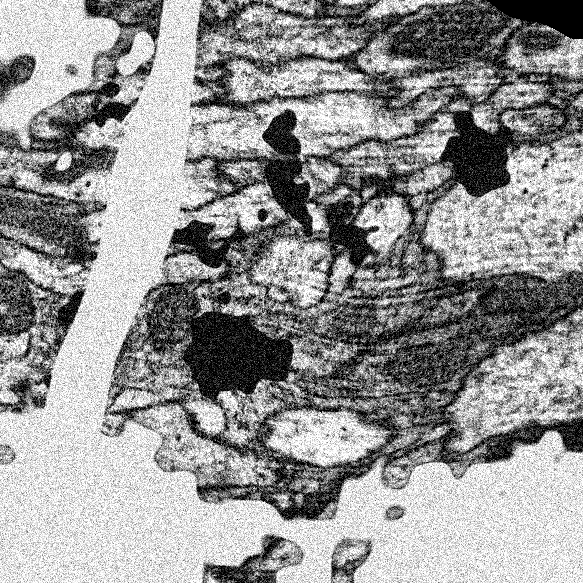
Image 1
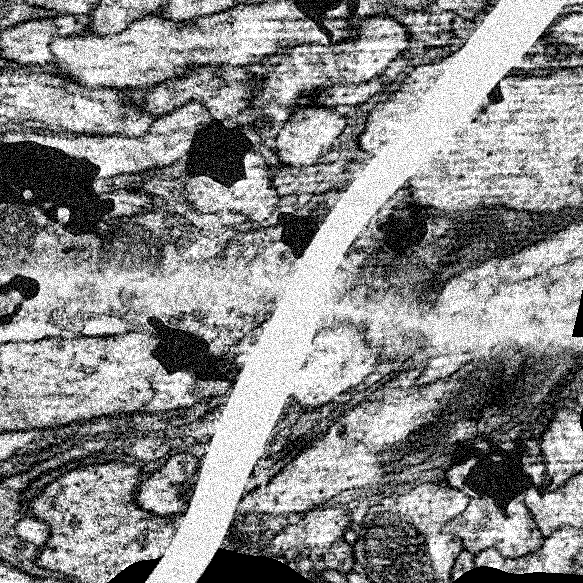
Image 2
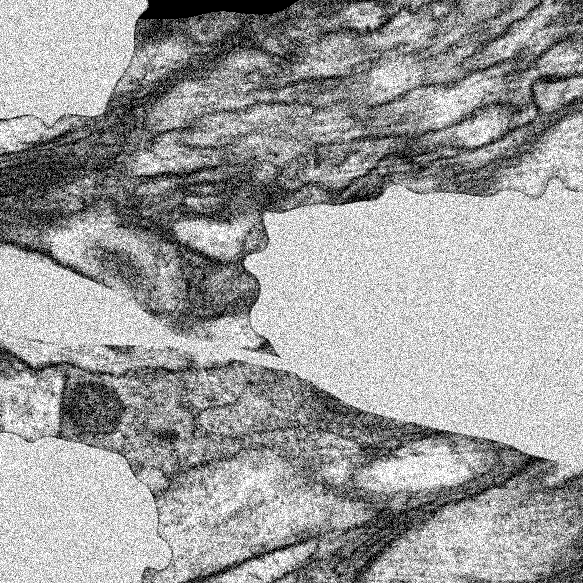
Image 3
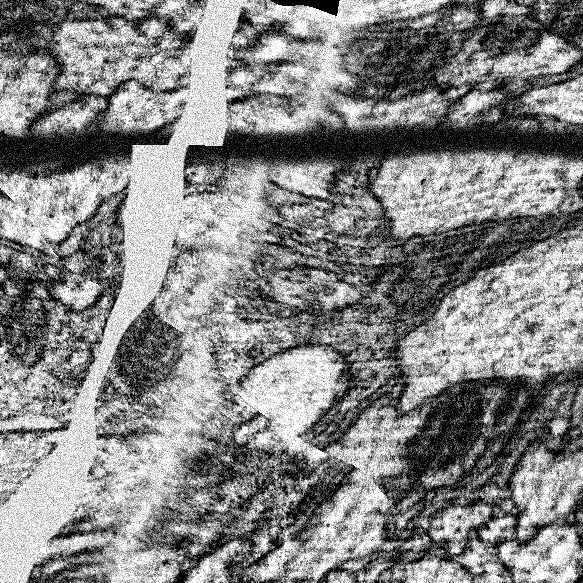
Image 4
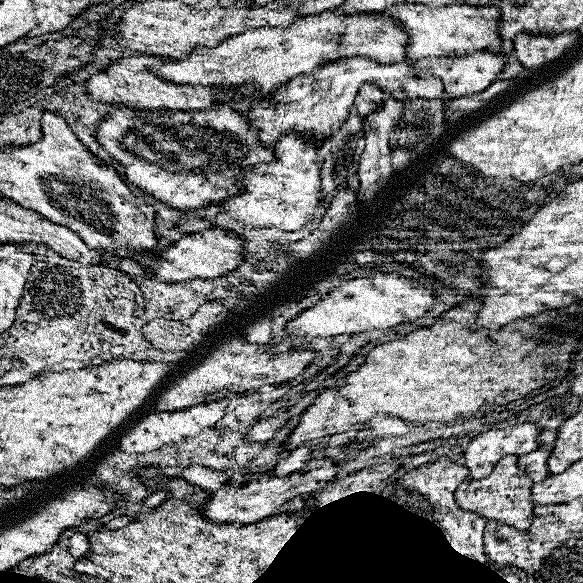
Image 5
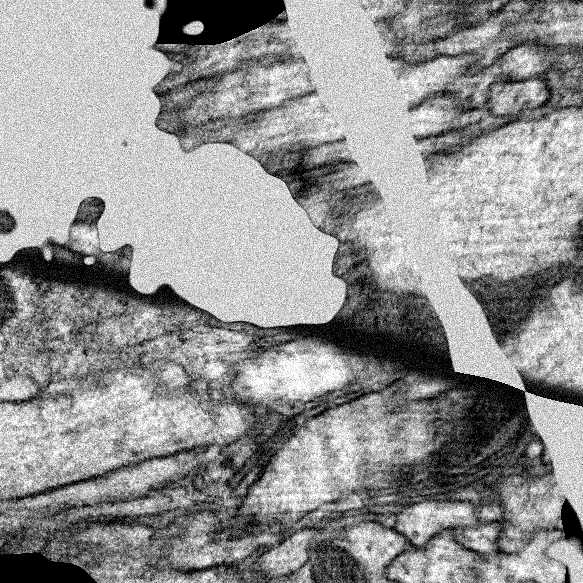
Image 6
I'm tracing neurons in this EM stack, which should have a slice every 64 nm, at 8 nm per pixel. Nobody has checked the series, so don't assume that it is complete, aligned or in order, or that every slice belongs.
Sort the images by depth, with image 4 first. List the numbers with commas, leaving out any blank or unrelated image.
4, 2, 1, 6, 3, 5

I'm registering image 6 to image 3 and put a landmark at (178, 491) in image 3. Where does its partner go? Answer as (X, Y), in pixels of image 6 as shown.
(44, 399)

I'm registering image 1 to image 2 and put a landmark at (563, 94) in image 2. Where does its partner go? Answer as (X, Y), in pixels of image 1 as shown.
(562, 161)

